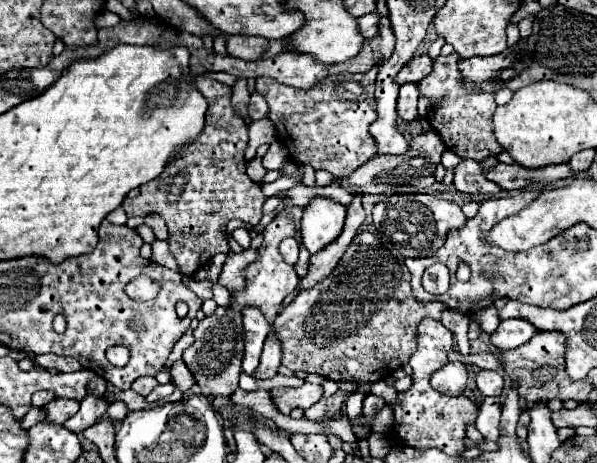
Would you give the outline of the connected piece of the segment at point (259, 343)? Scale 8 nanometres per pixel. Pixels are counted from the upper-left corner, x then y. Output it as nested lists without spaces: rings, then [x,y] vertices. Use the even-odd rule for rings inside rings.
[[[251,307],[243,311],[243,329],[245,329],[245,357],[243,357],[243,373],[255,375],[259,367],[259,355],[263,349],[263,341],[271,331],[271,325],[263,319],[261,311]]]

